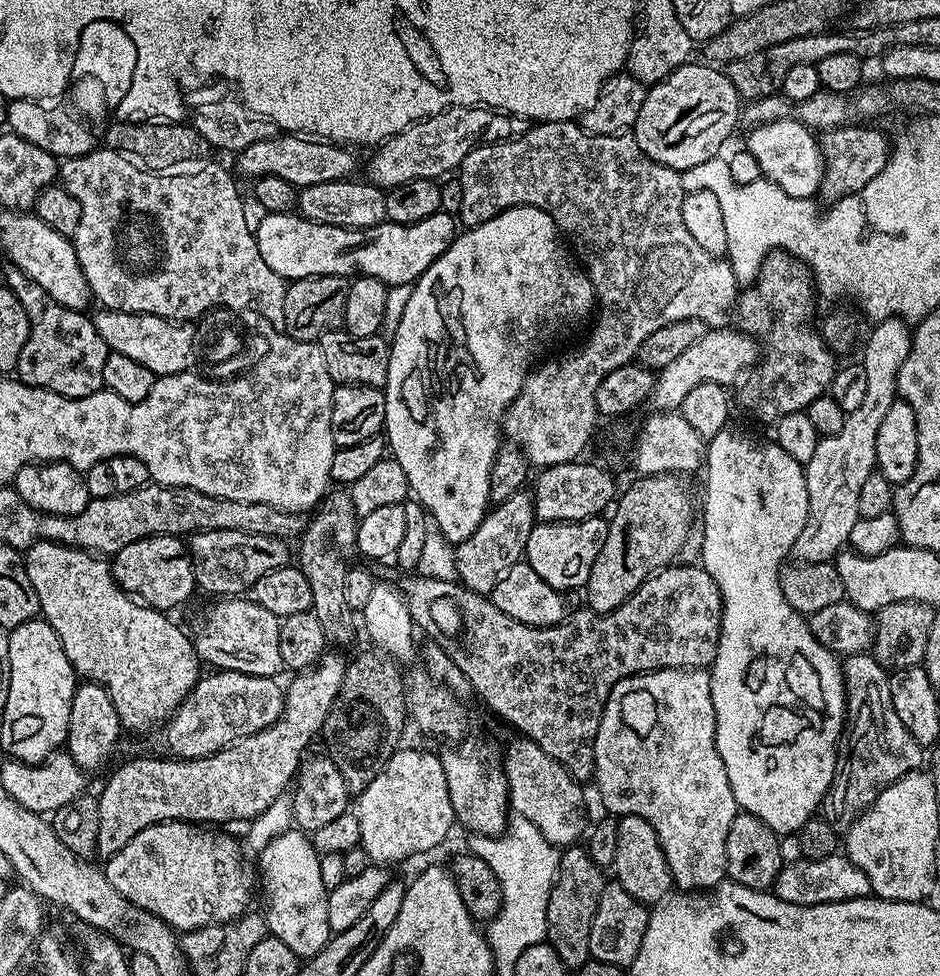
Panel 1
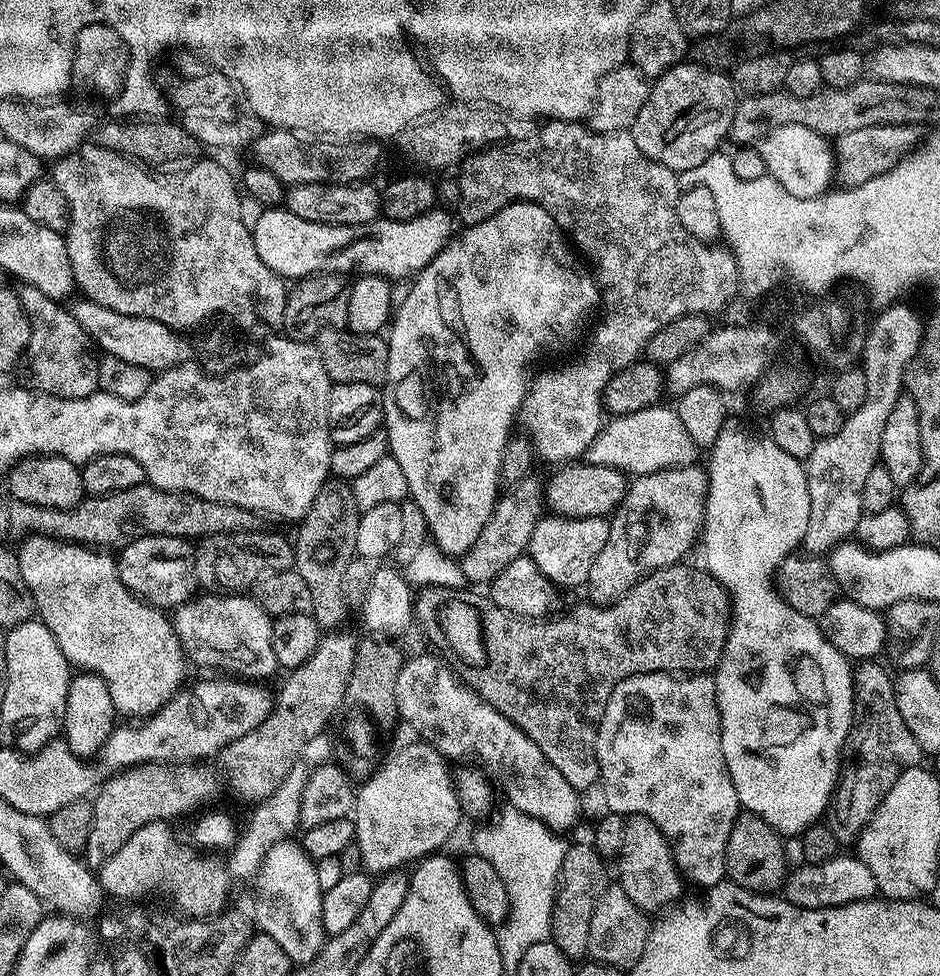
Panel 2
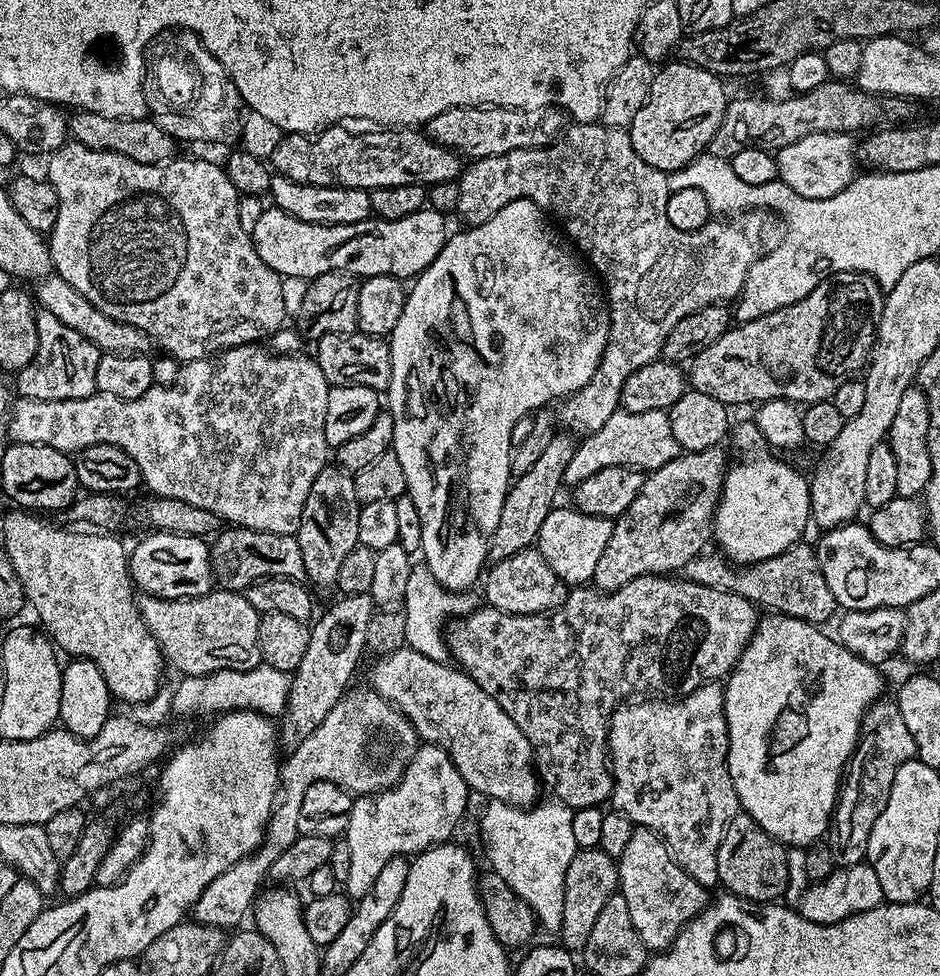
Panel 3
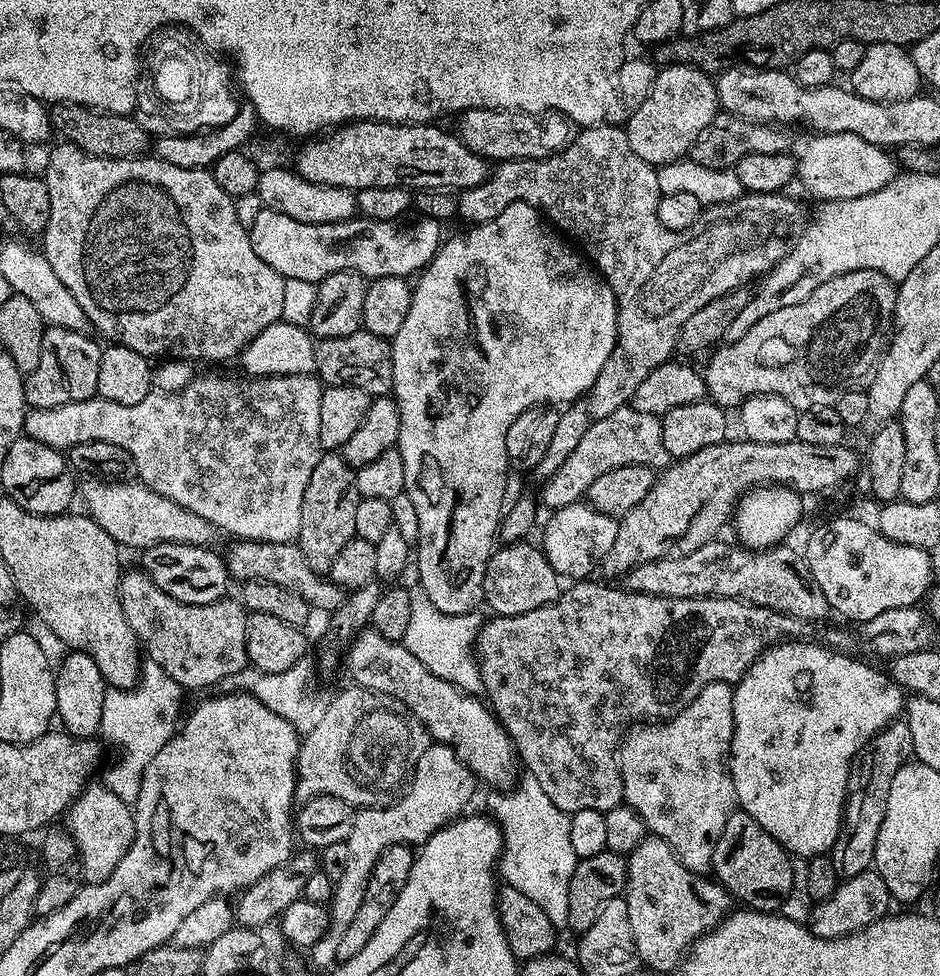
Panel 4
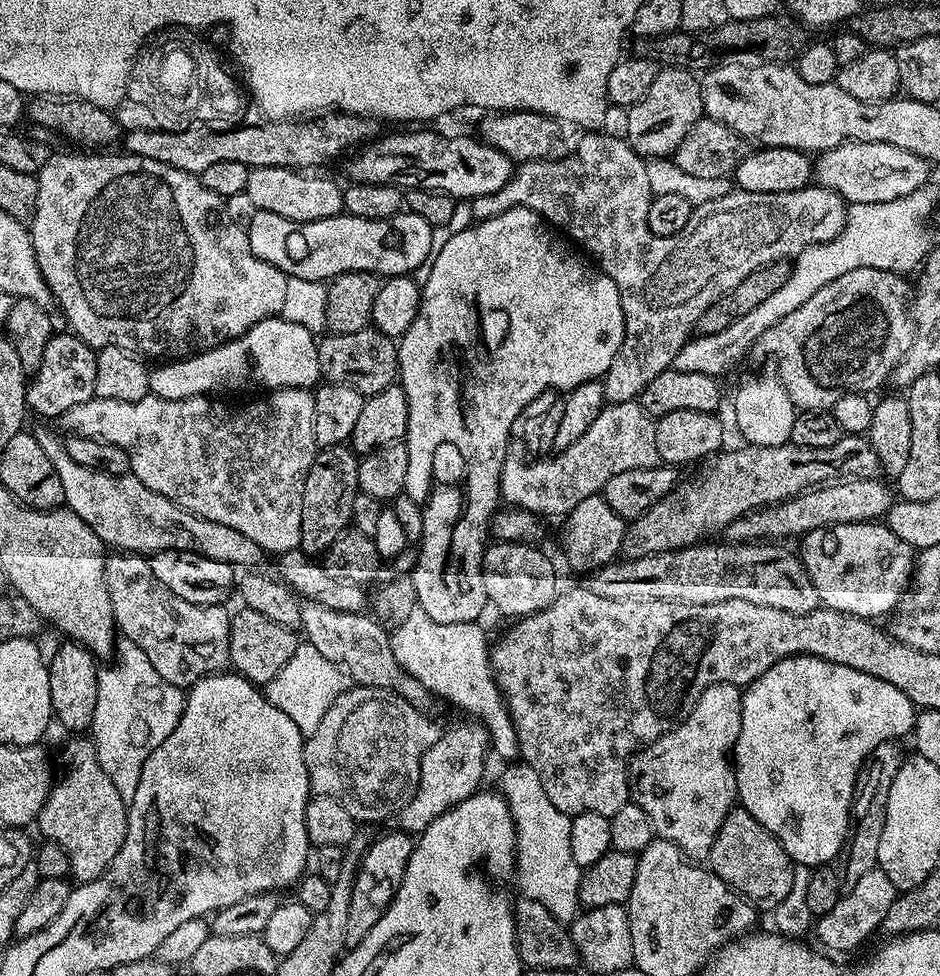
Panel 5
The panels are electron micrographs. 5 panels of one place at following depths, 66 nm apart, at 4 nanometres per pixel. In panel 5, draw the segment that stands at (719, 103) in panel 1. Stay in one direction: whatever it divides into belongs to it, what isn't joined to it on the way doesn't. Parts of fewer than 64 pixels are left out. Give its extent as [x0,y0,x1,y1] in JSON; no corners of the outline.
[627,67,704,158]

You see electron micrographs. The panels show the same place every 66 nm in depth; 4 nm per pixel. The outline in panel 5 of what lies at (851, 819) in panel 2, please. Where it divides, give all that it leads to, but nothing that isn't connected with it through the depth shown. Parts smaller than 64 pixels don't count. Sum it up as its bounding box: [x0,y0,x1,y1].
[834,740,906,891]

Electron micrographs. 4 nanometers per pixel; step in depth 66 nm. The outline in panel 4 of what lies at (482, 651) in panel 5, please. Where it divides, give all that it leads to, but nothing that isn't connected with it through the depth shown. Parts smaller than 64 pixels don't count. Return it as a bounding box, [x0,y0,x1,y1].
[402,594,484,694]

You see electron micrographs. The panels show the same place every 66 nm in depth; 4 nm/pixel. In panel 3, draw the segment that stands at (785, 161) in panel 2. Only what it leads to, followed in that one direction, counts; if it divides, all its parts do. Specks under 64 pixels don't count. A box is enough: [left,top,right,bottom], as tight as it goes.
[775,132,858,198]

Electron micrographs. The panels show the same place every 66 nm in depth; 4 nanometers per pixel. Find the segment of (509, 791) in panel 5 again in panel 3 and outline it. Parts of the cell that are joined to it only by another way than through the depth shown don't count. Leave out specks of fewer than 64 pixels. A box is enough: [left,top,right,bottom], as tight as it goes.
[480,800,576,934]

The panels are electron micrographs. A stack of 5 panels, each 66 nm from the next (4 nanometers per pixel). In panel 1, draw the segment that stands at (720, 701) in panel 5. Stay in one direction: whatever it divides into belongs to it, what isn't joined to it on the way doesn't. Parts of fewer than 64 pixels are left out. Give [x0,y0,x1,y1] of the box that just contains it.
[592,668,738,890]

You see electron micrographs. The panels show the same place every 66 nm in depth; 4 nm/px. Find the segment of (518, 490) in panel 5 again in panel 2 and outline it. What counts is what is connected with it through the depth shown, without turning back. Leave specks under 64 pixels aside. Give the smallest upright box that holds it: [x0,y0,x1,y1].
[586,406,698,477]

